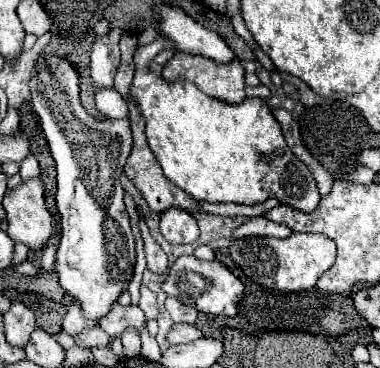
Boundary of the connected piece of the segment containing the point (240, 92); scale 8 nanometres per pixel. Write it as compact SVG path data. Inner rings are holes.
M175 52L175 56L163 66L163 76L167 82L173 82L177 78L195 82L205 94L219 98L219 100L225 100L229 104L237 104L237 102L247 98L247 94L245 94L245 68L241 66L239 58L231 60L229 64L217 64L215 60L209 60L203 56L193 56L187 52Z

